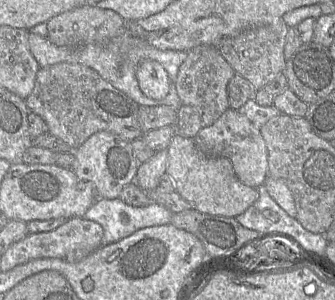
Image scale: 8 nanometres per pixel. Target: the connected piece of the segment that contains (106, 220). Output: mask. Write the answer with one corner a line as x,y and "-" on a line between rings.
100,198
85,212
83,218
102,226
102,246
105,246
139,229
169,224
172,215
170,210
156,202
144,207
133,207
119,198

